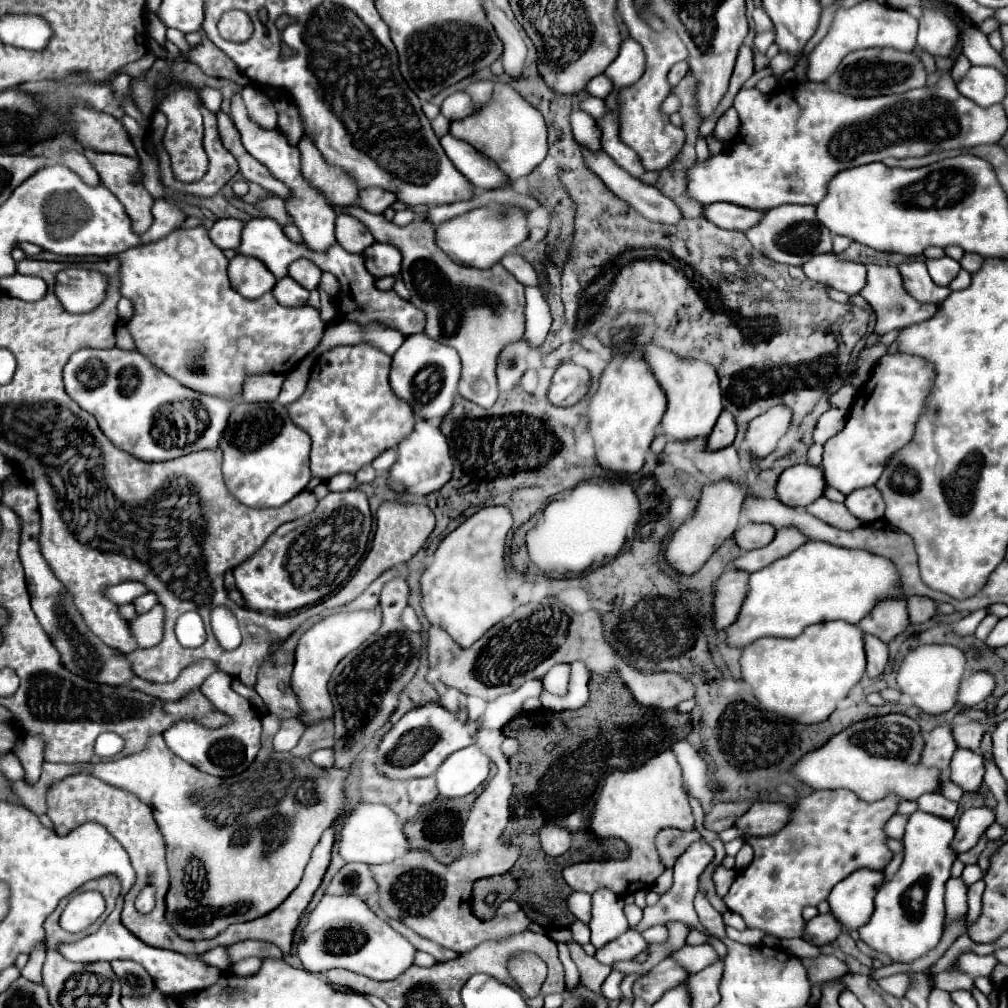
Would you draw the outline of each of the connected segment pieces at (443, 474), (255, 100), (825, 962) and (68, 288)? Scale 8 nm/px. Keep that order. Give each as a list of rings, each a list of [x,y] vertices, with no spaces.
[[[417,422],[413,432],[407,436],[407,440],[403,440],[397,446],[397,454],[399,454],[397,462],[389,470],[389,480],[387,480],[387,486],[393,492],[427,496],[427,494],[433,494],[433,492],[441,490],[451,478],[453,462],[451,462],[451,456],[449,456],[447,440],[441,434],[441,430],[431,426],[429,422]]]
[[[247,86],[241,92],[243,102],[249,110],[249,116],[253,122],[257,122],[263,128],[277,128],[277,110],[273,100],[269,100],[269,96],[265,96],[263,90]]]
[[[815,956],[815,958],[805,958],[801,962],[803,962],[803,966],[809,974],[809,982],[813,986],[833,980],[833,978],[841,978],[849,972],[845,968],[845,964],[841,960],[837,960],[835,956]]]
[[[70,266],[57,274],[55,296],[71,314],[92,311],[107,296],[107,276],[97,270]]]

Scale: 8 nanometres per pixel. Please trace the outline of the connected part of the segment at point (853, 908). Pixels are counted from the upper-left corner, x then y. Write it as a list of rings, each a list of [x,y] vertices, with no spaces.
[[[859,868],[841,880],[829,894],[831,912],[847,930],[857,930],[869,922],[875,906],[873,898],[885,882],[883,870]]]

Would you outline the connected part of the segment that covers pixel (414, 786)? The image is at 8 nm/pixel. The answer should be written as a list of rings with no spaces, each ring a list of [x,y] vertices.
[[[425,776],[425,778],[413,778],[409,782],[409,798],[413,804],[423,806],[433,802],[439,796],[437,786],[435,786],[435,778],[433,776]]]

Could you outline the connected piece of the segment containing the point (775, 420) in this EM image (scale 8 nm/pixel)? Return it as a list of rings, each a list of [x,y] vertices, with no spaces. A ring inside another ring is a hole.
[[[777,404],[751,420],[745,432],[745,442],[749,444],[749,450],[755,458],[765,458],[775,450],[777,442],[787,434],[791,426],[791,416],[793,412],[789,406]]]

